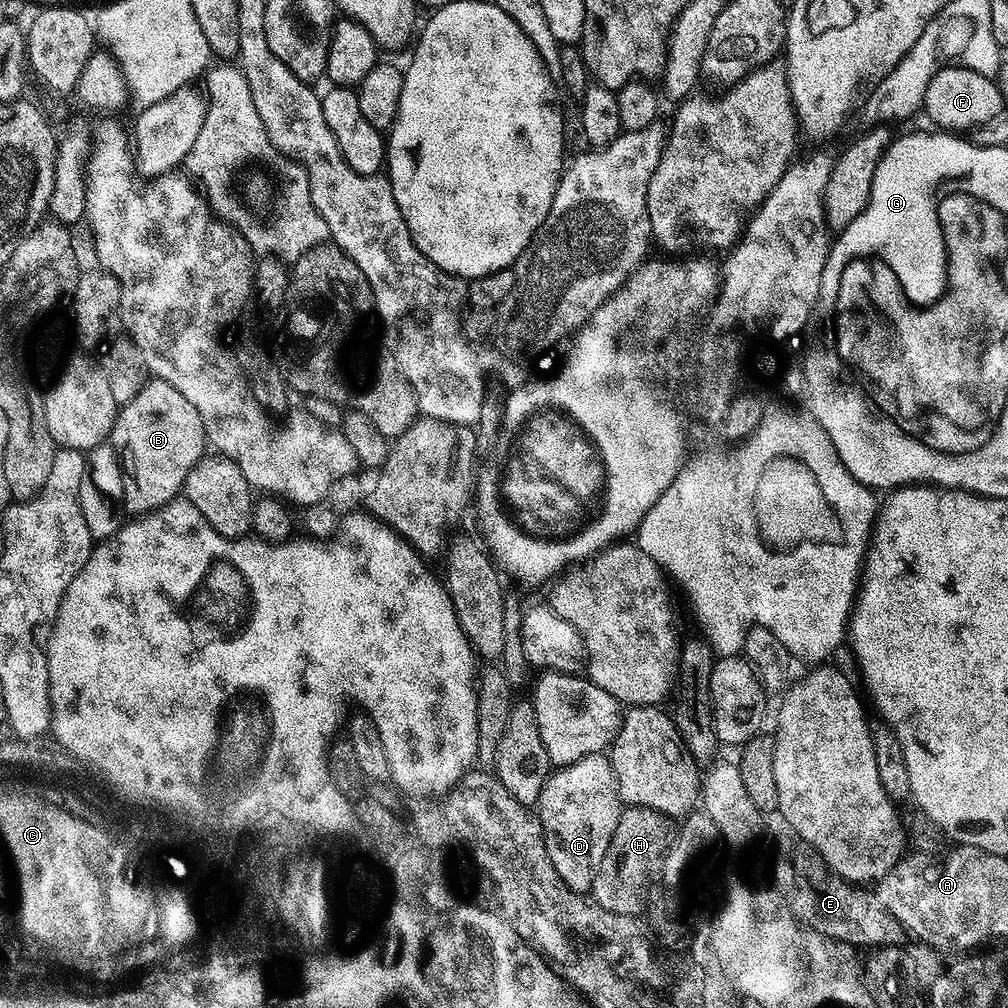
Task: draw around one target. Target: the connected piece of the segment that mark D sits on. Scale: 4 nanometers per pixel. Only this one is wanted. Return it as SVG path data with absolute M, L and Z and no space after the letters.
M607 755L587 756L573 764L557 767L549 775L546 786L542 786L538 815L544 831L546 850L550 854L550 862L554 862L554 870L558 870L562 882L566 882L570 890L591 893L598 866L610 846L610 840L614 838L614 832L618 830L621 811L622 801L616 789L612 762Z

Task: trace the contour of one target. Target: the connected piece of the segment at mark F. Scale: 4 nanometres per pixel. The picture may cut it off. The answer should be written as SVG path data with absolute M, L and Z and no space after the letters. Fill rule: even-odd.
M945 66L933 74L926 86L923 111L928 112L937 129L964 134L982 122L990 122L990 118L1001 115L1005 111L1004 104L1006 98L1000 93L993 77L983 76L969 68Z

